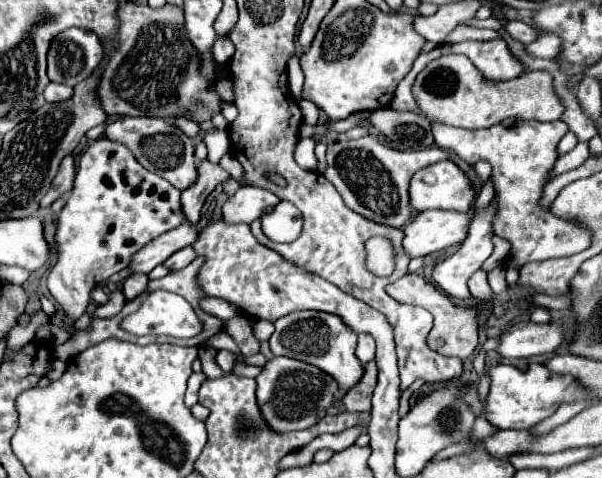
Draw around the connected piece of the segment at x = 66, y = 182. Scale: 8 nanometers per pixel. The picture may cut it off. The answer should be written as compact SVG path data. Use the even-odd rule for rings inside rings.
M66 156L60 164L60 172L56 174L48 194L42 198L42 208L48 208L54 200L58 200L62 194L70 192L74 186L74 156Z

